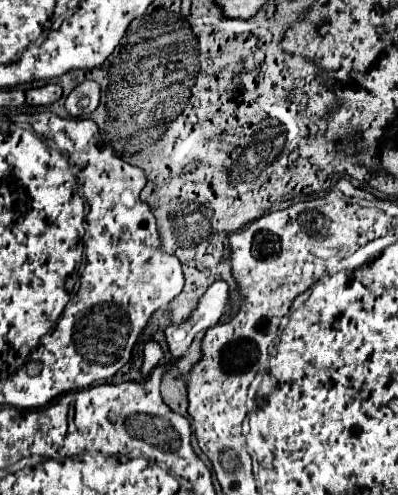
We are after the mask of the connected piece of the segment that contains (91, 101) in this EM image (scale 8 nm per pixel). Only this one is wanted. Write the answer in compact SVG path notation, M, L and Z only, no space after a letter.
M85 81L77 85L65 101L65 109L69 111L71 117L85 117L93 113L97 105L99 105L99 85L95 81Z

